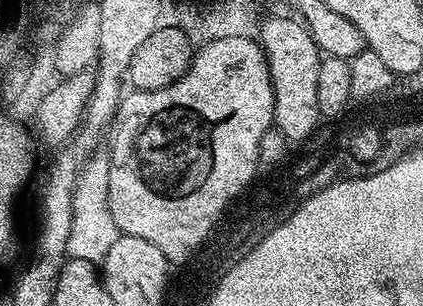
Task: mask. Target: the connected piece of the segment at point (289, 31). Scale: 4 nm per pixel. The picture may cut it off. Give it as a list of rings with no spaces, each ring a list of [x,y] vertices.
[[[272,17],[261,24],[258,40],[264,46],[274,95],[275,128],[282,131],[289,142],[304,141],[313,136],[313,121],[320,112],[318,107],[318,67],[322,54],[312,38],[312,31],[303,20],[292,17]]]

